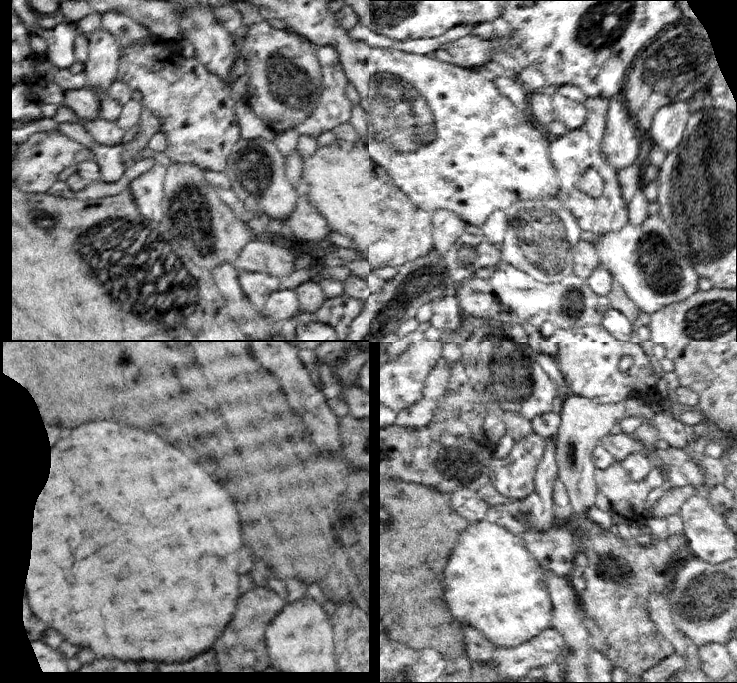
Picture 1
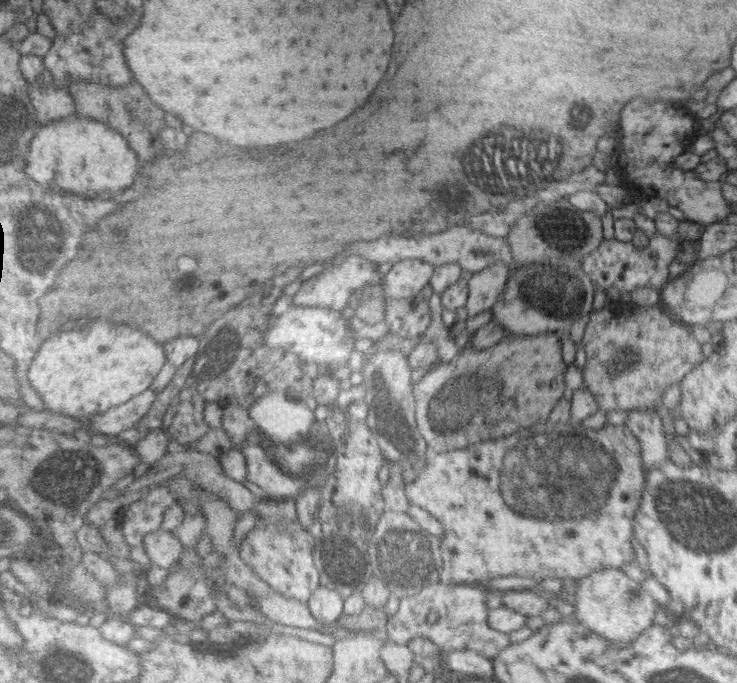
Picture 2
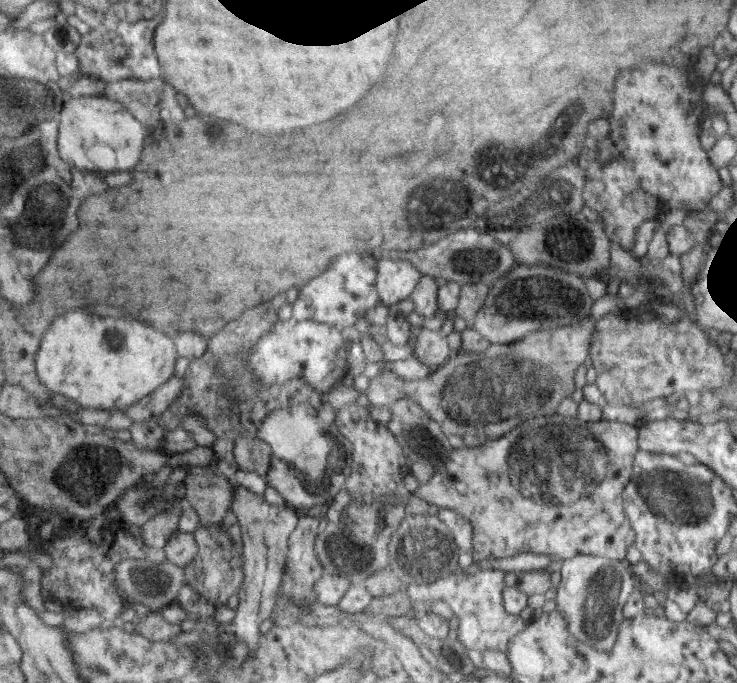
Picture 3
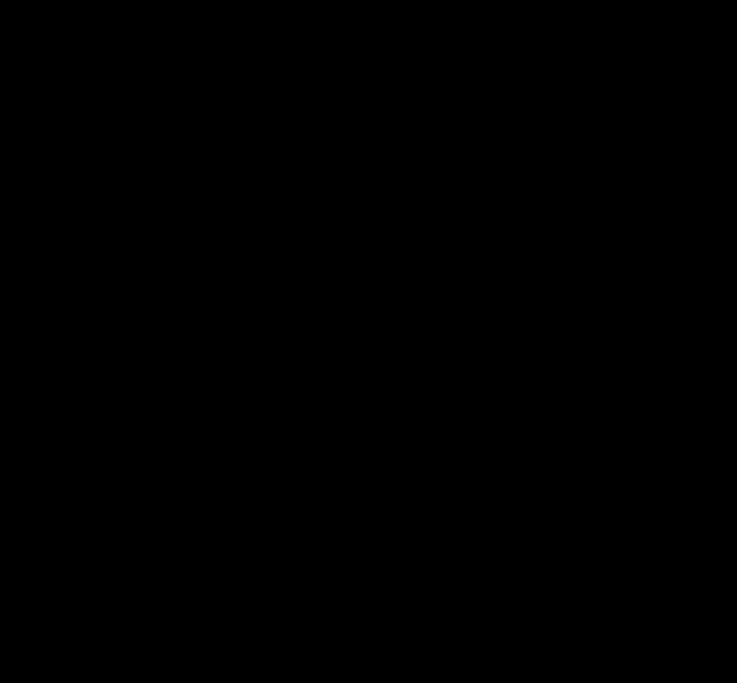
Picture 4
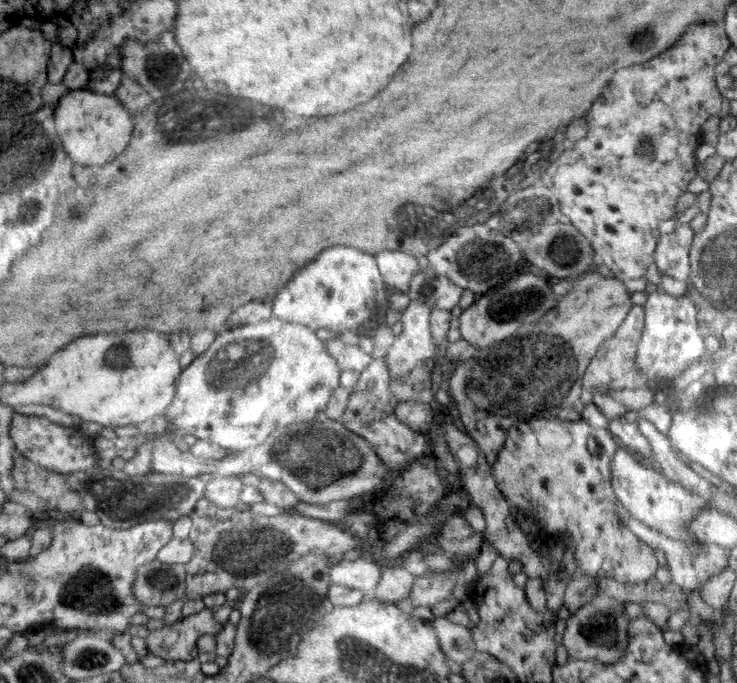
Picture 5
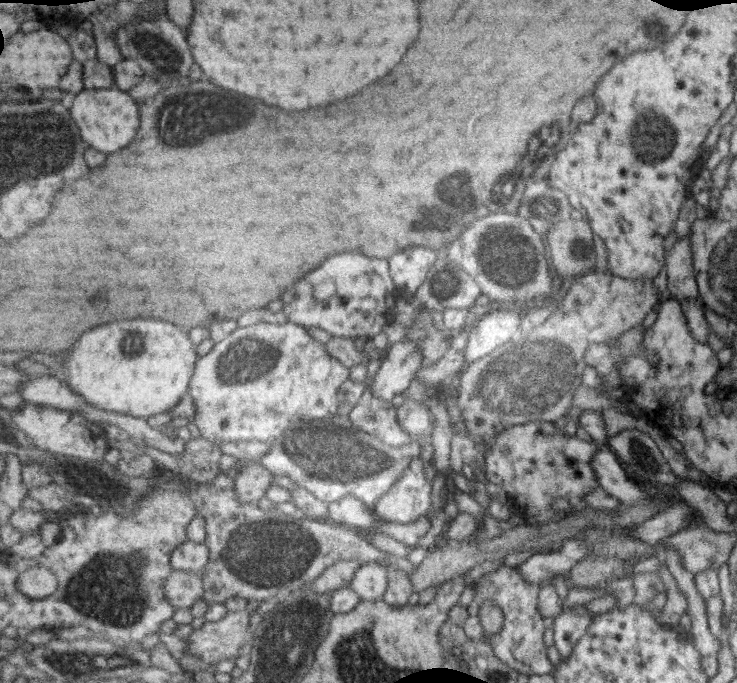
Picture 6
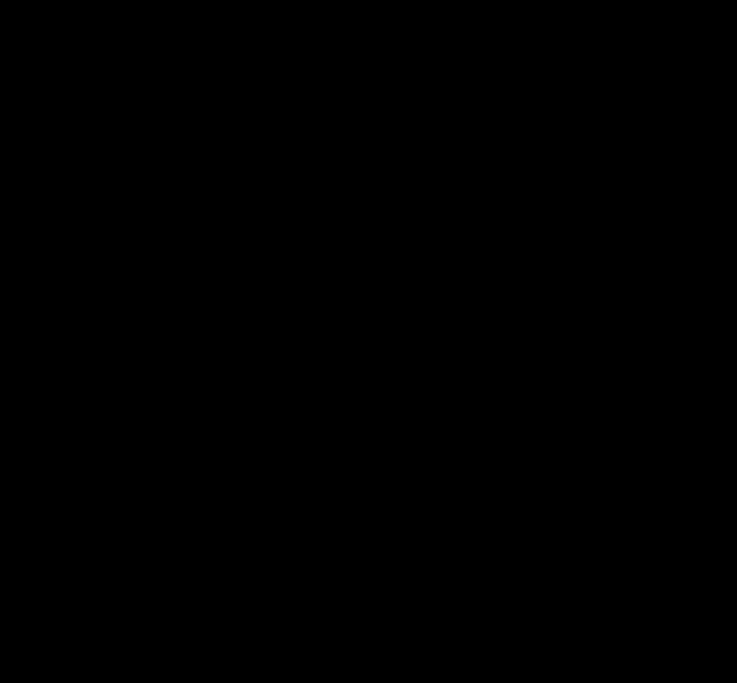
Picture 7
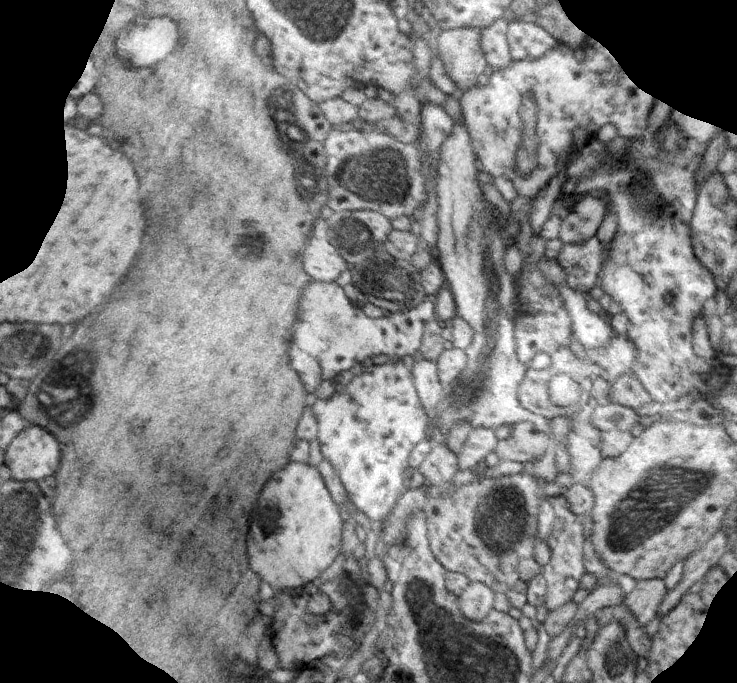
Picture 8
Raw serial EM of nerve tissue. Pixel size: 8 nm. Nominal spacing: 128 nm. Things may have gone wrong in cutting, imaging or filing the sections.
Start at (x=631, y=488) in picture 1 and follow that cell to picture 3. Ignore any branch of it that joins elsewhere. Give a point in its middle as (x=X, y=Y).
(x=157, y=534)

